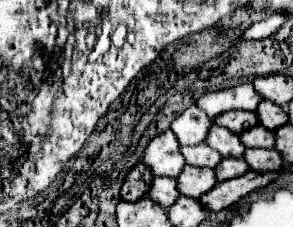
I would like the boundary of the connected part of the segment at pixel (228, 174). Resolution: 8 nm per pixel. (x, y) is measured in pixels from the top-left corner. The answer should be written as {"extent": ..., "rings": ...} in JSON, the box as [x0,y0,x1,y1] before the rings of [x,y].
{"extent":[214,159,248,181],"rings":[[[222,159],[214,171],[216,171],[216,181],[228,181],[244,175],[248,167],[244,159]]]}

